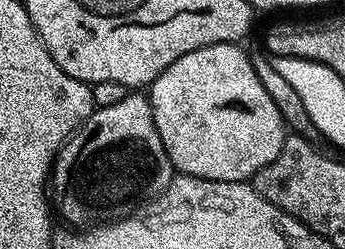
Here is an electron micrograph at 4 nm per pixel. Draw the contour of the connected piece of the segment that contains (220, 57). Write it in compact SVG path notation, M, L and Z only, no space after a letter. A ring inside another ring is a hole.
M237 43L213 44L212 46L204 46L200 50L192 50L188 54L184 54L184 58L176 58L176 62L172 62L172 66L168 66L168 70L164 70L164 74L157 76L154 83L149 85L148 99L152 106L156 130L160 134L160 142L164 142L164 150L168 154L168 158L181 175L195 176L205 180L241 180L246 182L253 178L261 168L268 166L268 162L272 162L272 158L276 158L276 154L280 154L280 150L284 146L288 129L286 129L285 122L282 121L282 112L278 109L273 94L266 89L265 82L258 77L253 62L238 47Z

